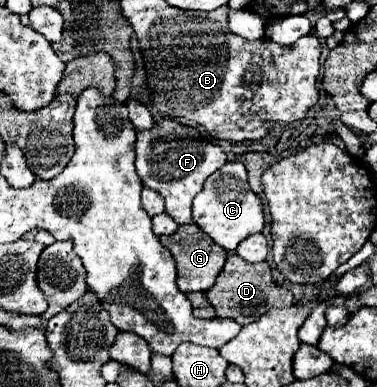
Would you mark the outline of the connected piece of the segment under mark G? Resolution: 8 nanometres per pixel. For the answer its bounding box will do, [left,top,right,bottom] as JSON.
[160,223,228,293]

